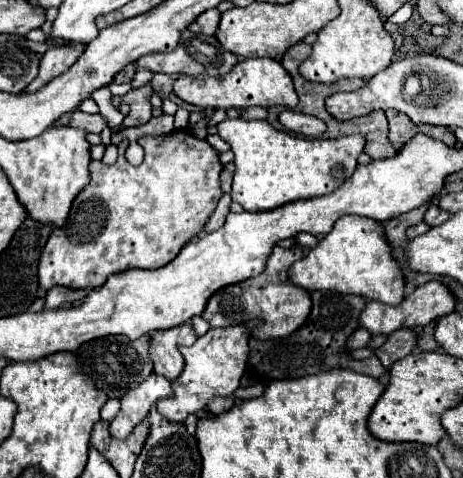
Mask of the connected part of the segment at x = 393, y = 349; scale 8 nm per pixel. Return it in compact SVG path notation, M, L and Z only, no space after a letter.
M400 329L400 331L394 331L392 335L388 335L386 343L376 349L376 357L382 361L384 369L390 369L394 361L410 355L414 345L416 345L414 333L410 329Z

